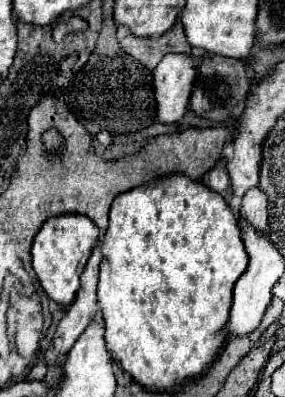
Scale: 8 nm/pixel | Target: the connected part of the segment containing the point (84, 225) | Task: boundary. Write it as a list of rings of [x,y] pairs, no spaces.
[[[62,214],[46,220],[32,244],[32,266],[44,288],[44,292],[58,304],[72,304],[76,292],[80,290],[80,274],[90,258],[92,248],[100,240],[100,230],[94,228],[94,222],[78,214]]]

